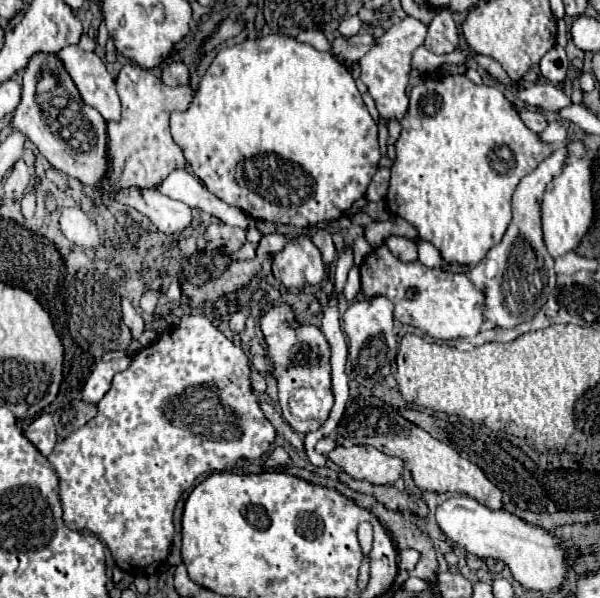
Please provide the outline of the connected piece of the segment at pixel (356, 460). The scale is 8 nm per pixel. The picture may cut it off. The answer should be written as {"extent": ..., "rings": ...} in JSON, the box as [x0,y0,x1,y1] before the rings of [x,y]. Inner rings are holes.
{"extent":[328,446,402,484],"rings":[[[336,446],[328,458],[338,464],[346,474],[370,484],[394,484],[402,472],[402,460],[386,456],[372,446]]]}

